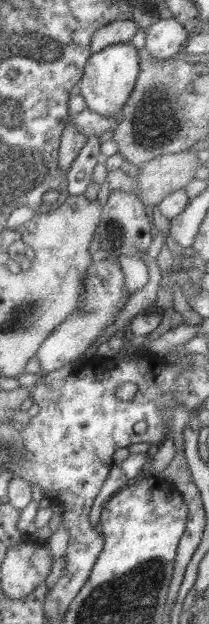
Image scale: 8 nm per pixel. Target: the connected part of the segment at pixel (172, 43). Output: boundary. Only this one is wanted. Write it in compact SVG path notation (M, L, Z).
M171 17L153 23L144 33L144 49L155 61L165 61L180 53L189 37L188 26L181 26Z

